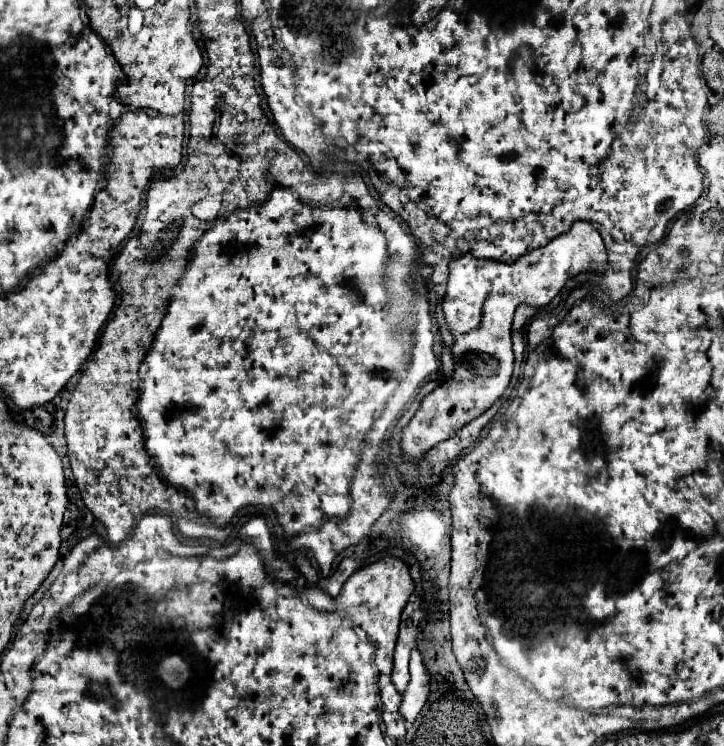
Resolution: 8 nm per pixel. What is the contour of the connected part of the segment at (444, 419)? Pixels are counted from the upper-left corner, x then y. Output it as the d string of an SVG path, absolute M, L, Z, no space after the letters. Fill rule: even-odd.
M575 221L567 233L561 233L545 247L521 255L513 263L477 259L471 253L451 261L443 313L455 339L451 347L455 369L449 381L423 397L419 411L401 433L401 447L431 449L449 439L459 429L459 421L463 427L463 423L485 413L511 381L513 349L509 331L517 305L527 303L531 307L545 307L569 281L569 271L571 277L585 271L601 273L605 271L605 263L607 249L603 239L587 221Z

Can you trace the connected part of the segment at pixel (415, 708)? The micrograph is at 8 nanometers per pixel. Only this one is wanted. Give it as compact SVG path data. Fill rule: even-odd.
M413 649L411 653L409 671L411 671L411 681L409 681L407 691L403 693L403 703L399 711L407 721L413 723L419 717L419 711L423 709L429 697L429 673L423 665L423 657L419 649Z

